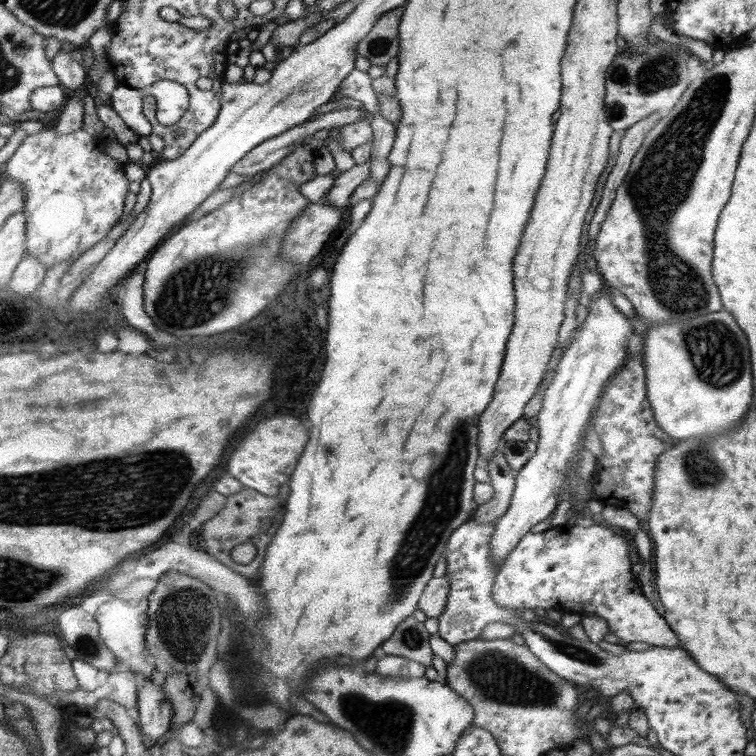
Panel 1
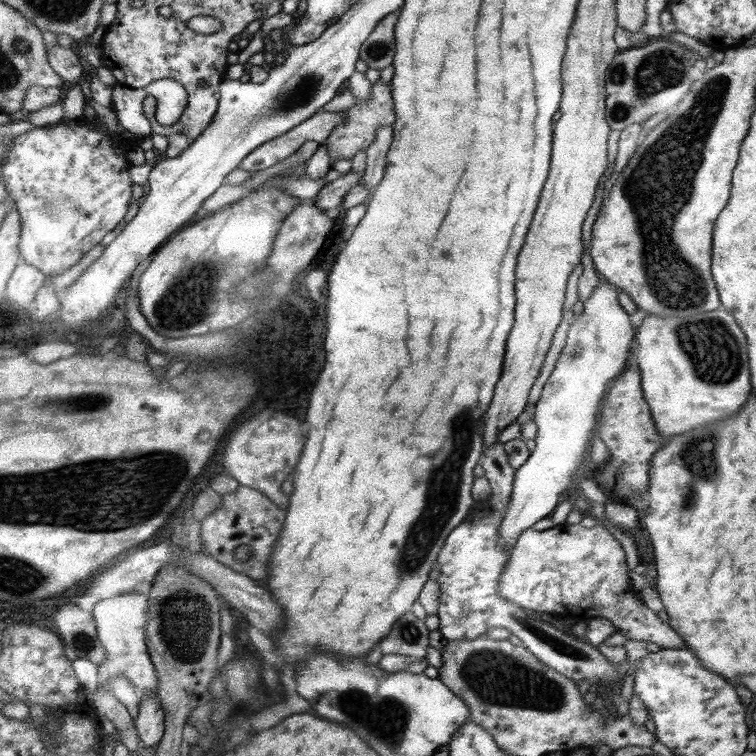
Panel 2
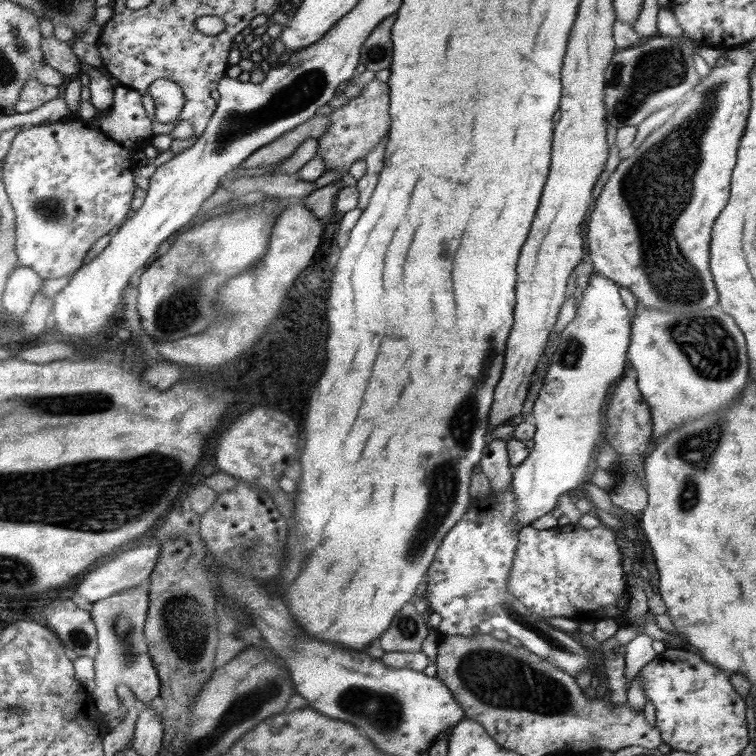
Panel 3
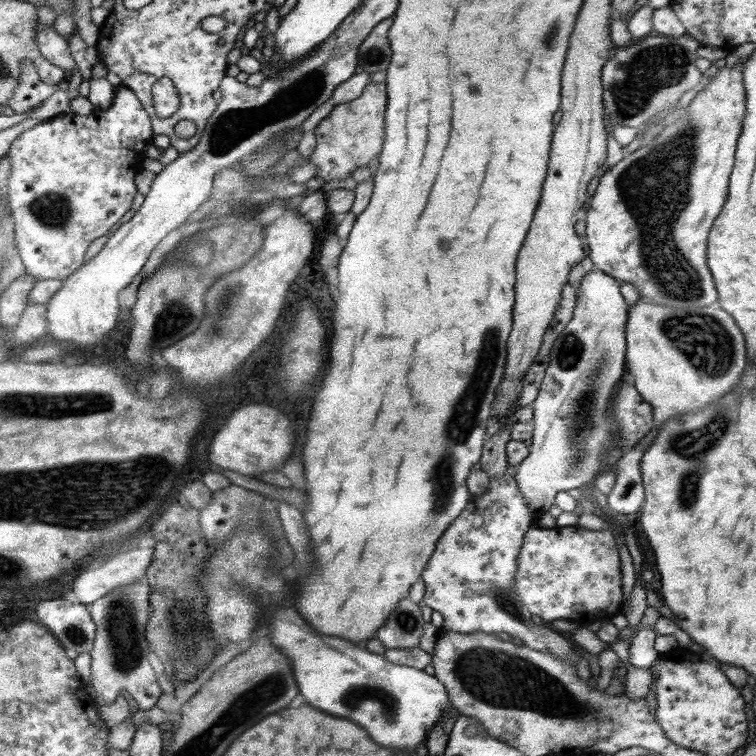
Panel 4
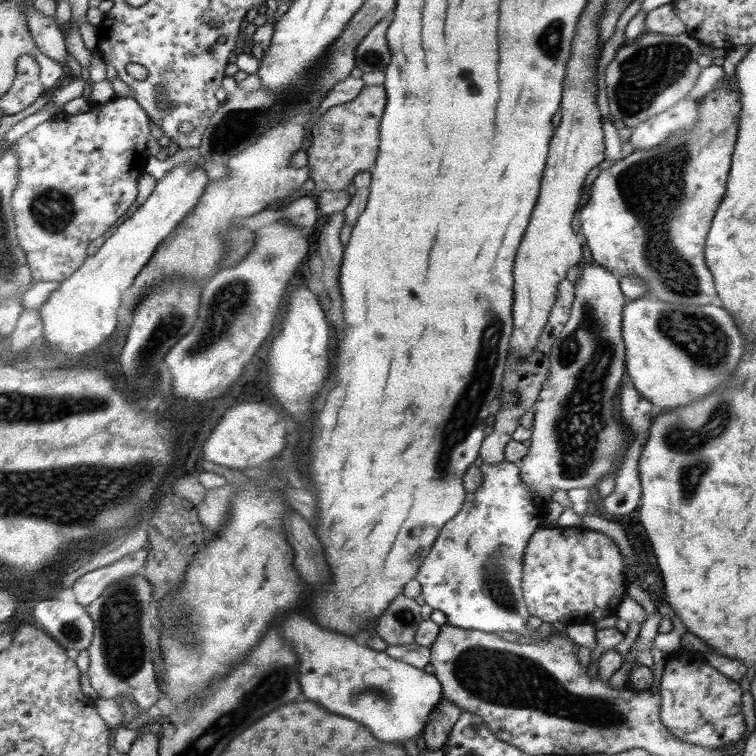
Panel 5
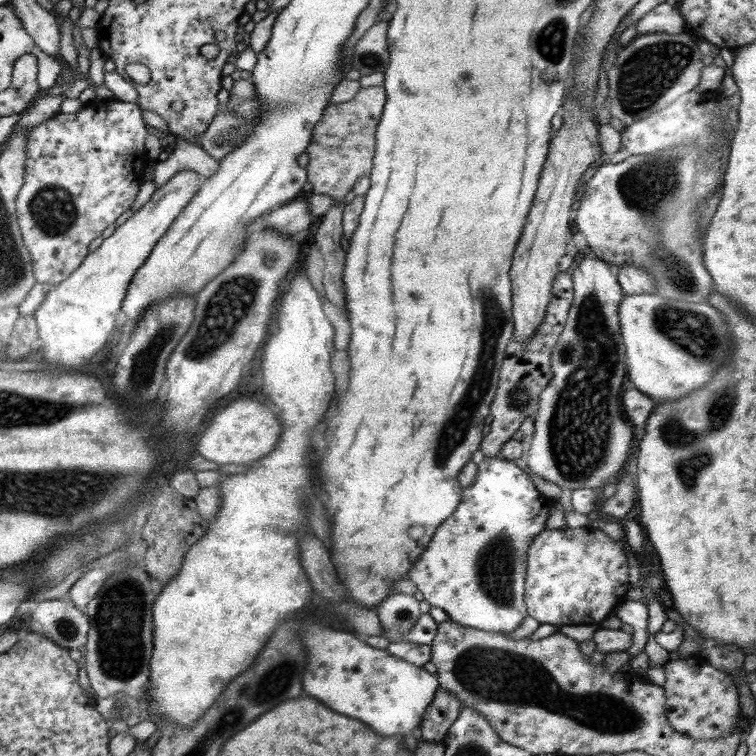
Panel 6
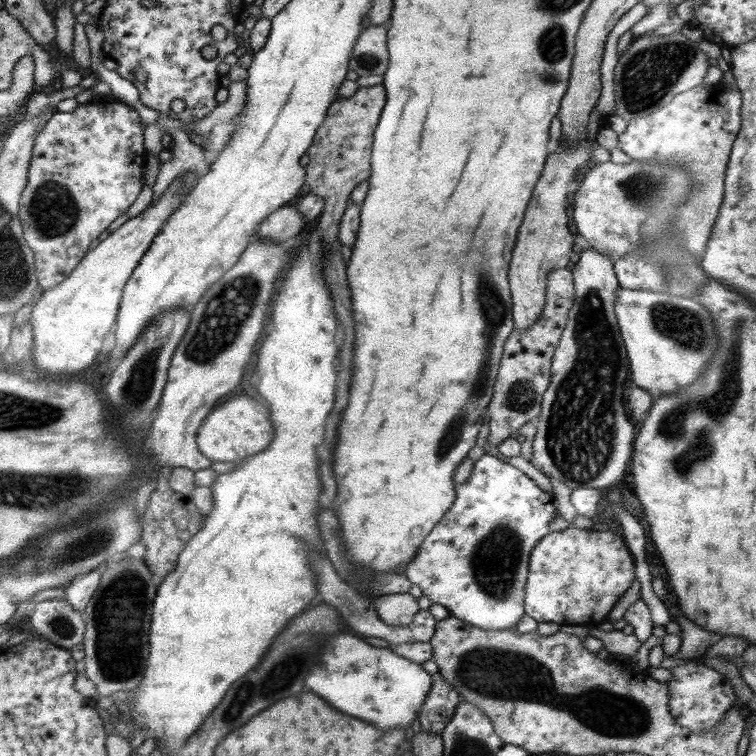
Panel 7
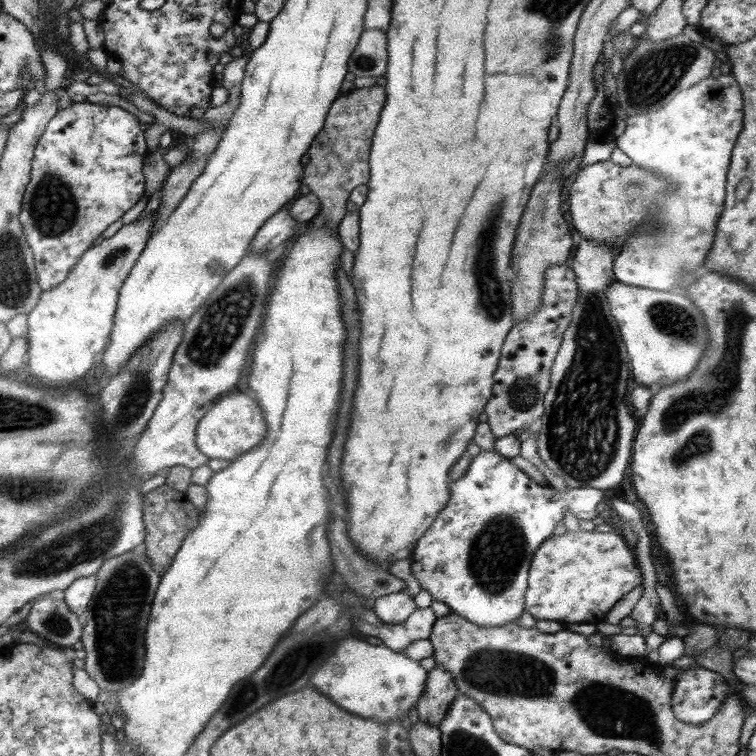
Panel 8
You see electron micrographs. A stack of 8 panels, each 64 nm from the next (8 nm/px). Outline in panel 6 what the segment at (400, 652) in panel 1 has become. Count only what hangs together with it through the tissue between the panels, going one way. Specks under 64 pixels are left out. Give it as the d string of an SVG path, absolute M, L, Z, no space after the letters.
M390 593L378 605L377 615L382 623L382 636L390 642L406 640L406 633L420 617L420 602L414 595Z

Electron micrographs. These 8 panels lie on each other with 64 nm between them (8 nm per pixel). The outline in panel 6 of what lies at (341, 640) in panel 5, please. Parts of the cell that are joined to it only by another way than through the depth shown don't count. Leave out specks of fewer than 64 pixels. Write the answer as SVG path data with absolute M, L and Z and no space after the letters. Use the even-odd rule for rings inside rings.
M310 626L302 632L308 646L310 662L304 672L306 694L318 698L332 710L364 720L374 732L382 736L406 735L417 732L426 707L438 689L437 676L386 651L365 643L350 630L336 632L320 626ZM382 670L382 678L378 676Z

